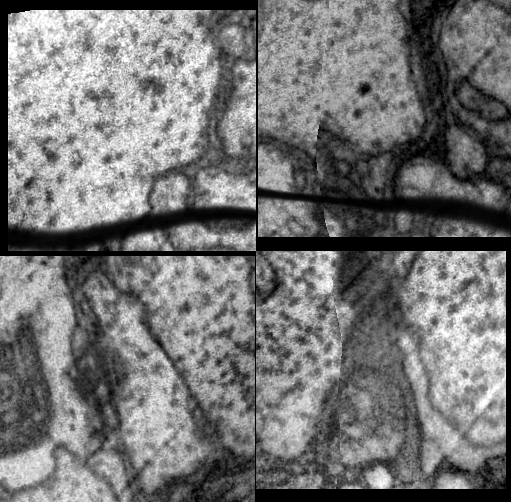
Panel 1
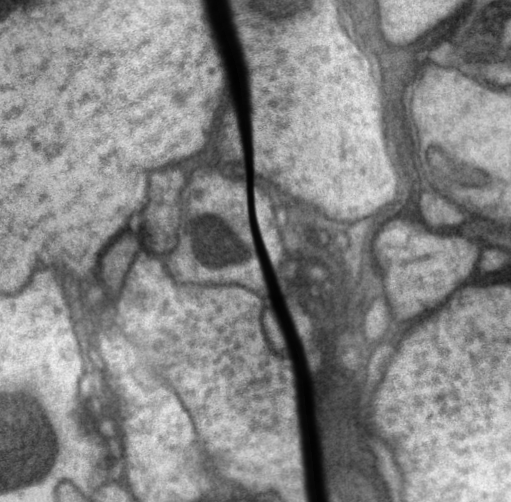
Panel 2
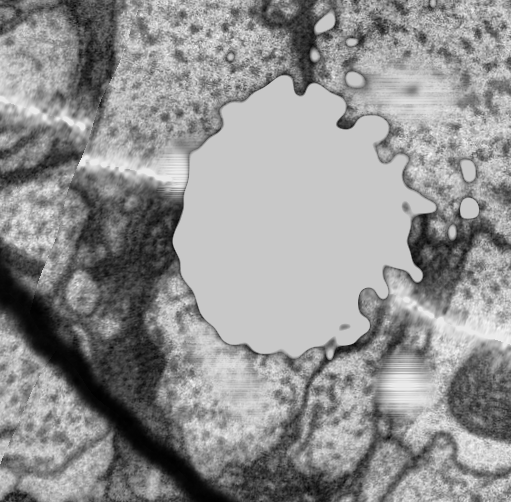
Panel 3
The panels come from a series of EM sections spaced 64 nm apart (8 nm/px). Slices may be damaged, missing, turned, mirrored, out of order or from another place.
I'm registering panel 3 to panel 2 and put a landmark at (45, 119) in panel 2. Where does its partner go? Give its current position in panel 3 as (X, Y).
(479, 71)

